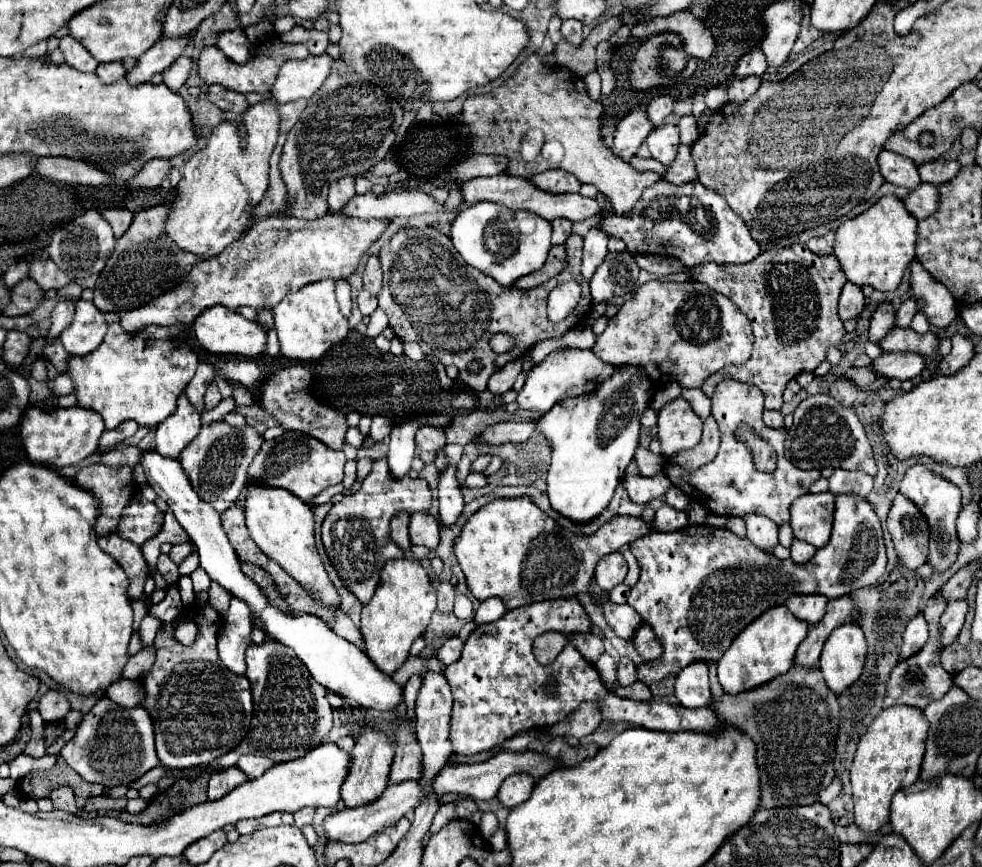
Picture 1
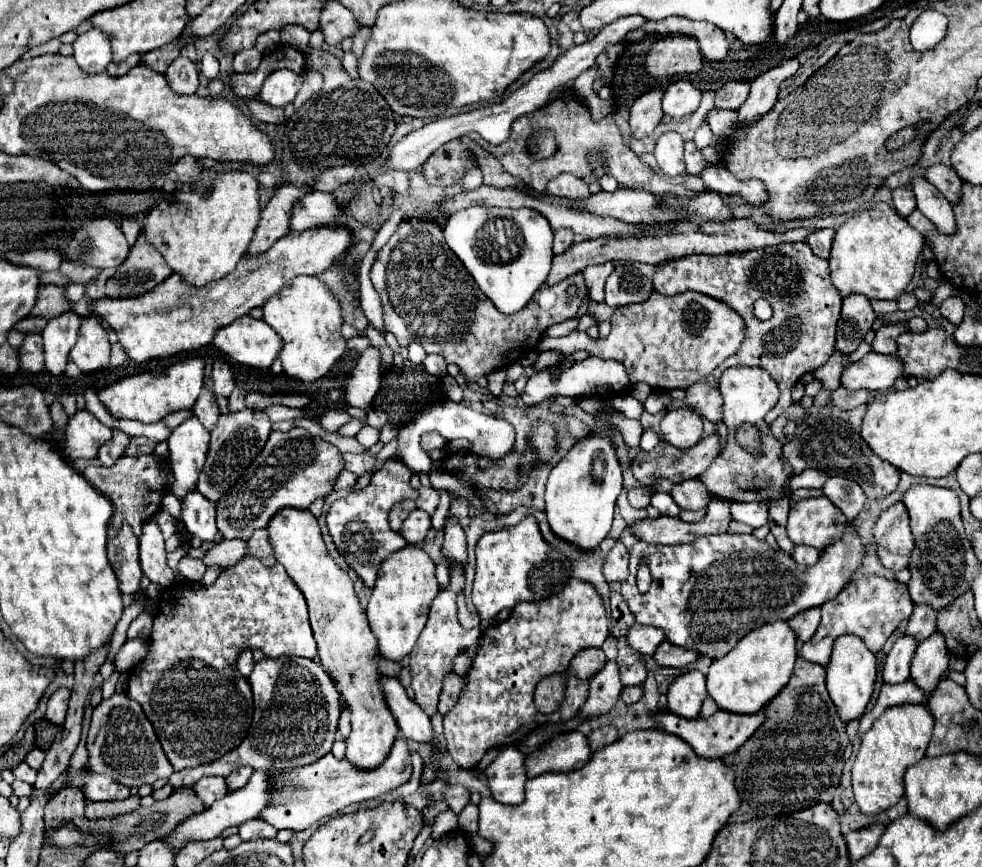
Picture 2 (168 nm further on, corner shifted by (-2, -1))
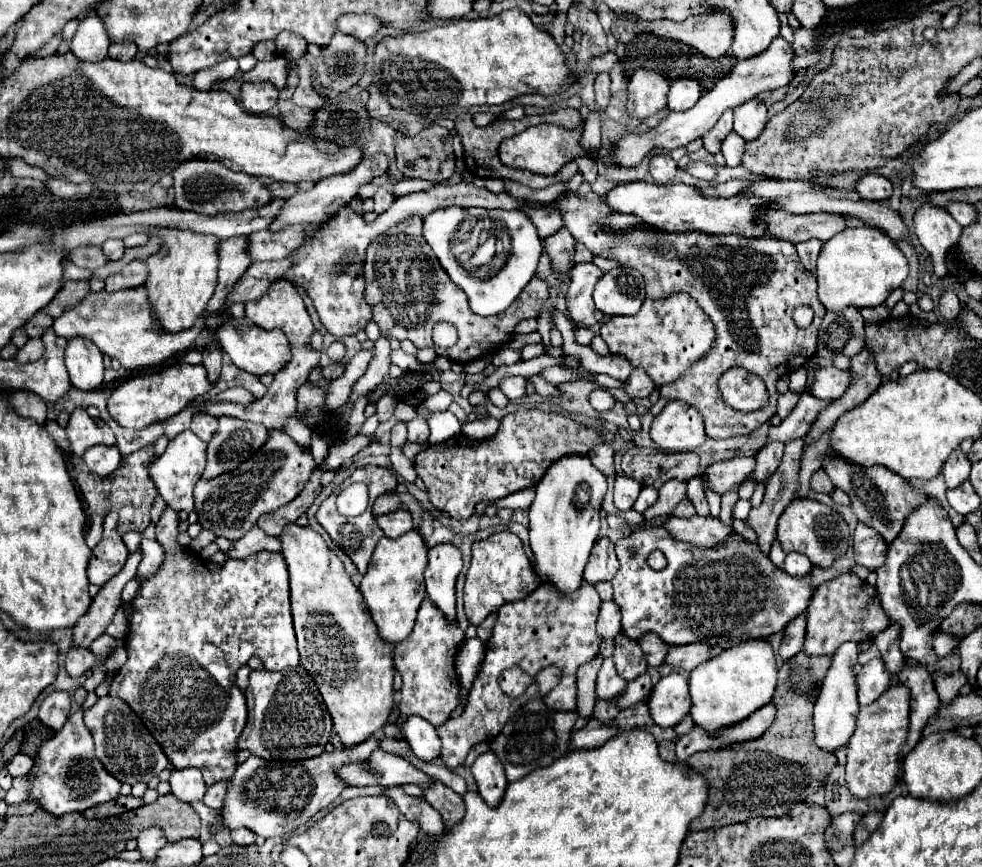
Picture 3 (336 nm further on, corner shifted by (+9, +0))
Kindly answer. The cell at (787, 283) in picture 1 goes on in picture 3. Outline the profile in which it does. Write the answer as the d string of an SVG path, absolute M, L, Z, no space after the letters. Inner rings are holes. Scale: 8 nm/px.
M566 193L556 199L556 205L560 207L564 227L576 241L584 243L594 255L612 251L612 255L602 257L616 259L642 273L646 297L664 299L672 293L688 293L716 325L716 343L712 351L708 351L706 359L694 363L680 379L660 387L660 399L650 409L654 415L670 401L686 401L702 413L706 435L712 439L750 433L776 415L776 381L800 369L816 355L816 337L826 313L816 293L816 275L802 267L792 243L780 239L748 239L740 235L706 237L696 231L690 235L666 235L654 229L636 229L634 225L638 225L640 219L608 211L608 205L596 193L588 197ZM800 305L808 305L814 311L814 321L804 329L792 319L794 309ZM736 365L764 379L770 399L760 411L738 413L720 399L716 381L726 369Z

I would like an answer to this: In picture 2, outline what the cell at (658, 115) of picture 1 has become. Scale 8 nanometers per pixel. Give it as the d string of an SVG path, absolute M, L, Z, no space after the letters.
M677 80L663 96L663 112L673 118L683 118L699 108L701 92L689 80Z

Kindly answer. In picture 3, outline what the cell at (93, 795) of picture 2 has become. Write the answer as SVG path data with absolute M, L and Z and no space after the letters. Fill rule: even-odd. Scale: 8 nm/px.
M94 691L88 693L84 707L80 707L74 715L70 715L64 727L52 739L42 743L38 755L34 757L36 765L32 767L32 771L22 777L16 777L12 787L8 789L6 793L8 805L18 805L26 801L26 791L31 789L32 801L37 802L40 808L48 813L58 817L64 813L84 811L88 807L108 803L120 795L120 783L116 783L116 779L112 779L112 775L108 775L108 771L104 771L102 763L96 759L92 735L82 721L82 711L92 707L96 701L98 701L98 695ZM29 780L32 782L32 788Z

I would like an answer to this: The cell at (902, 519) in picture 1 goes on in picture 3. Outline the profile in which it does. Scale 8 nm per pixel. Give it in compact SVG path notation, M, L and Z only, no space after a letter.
M858 523L856 531L854 531L854 559L856 559L856 563L874 571L884 565L886 553L888 553L888 543L884 539L880 539L880 535L872 527Z

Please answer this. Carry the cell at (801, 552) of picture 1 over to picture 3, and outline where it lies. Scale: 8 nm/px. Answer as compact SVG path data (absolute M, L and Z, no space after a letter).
M788 553L786 555L786 559L784 559L784 567L782 567L788 575L794 575L794 577L804 577L804 575L808 575L810 573L810 569L812 569L812 563L810 563L810 559L806 557L806 555L802 555L802 553Z

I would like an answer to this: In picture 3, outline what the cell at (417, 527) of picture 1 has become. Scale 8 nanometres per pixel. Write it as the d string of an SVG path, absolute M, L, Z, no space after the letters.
M398 509L398 511L388 513L388 515L380 515L380 517L376 517L376 521L378 521L380 529L384 531L384 535L390 539L398 539L400 535L414 529L412 515L404 509Z

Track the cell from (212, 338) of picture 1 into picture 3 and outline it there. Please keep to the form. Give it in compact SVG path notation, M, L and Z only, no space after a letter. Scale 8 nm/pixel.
M228 319L216 329L216 339L220 347L230 355L232 363L252 375L264 375L264 373L276 373L284 363L290 359L290 347L282 331L264 331L244 319Z

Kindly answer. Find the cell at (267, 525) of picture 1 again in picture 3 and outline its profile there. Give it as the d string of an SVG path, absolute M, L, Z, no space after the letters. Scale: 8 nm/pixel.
M286 523L280 535L282 555L290 573L292 617L300 651L300 665L316 681L334 719L334 733L346 749L372 737L392 713L394 647L378 637L368 607L346 575L342 561L310 527Z

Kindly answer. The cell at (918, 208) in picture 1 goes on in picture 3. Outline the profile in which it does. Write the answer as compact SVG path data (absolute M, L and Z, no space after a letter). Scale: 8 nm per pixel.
M868 173L858 181L856 191L870 201L886 201L892 195L892 183L880 175Z

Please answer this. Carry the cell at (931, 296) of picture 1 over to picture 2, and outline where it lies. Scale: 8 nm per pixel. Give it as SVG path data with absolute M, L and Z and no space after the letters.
M951 296L951 298L947 298L941 306L939 306L939 312L941 312L941 316L945 316L951 324L961 324L961 320L963 320L963 314L965 314L965 304L963 304L963 300L959 298L959 296Z

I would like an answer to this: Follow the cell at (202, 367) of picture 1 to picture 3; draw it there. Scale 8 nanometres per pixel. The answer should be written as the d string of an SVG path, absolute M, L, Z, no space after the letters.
M196 413L194 417L192 417L192 425L190 425L190 429L202 439L202 441L206 441L208 443L208 439L216 433L216 417L212 417L212 415L204 415L204 413Z

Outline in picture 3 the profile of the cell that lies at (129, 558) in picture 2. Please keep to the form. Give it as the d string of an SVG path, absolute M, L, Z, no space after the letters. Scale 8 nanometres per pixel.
M108 513L108 519L104 519L104 535L100 543L92 549L92 557L88 563L88 579L98 587L106 585L114 575L118 575L120 567L124 567L128 559L128 549L120 533L116 531L116 525L116 515Z

